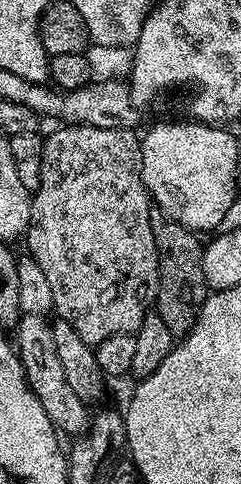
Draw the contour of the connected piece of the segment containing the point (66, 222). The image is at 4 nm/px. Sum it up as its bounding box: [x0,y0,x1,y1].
[25,124,159,347]

